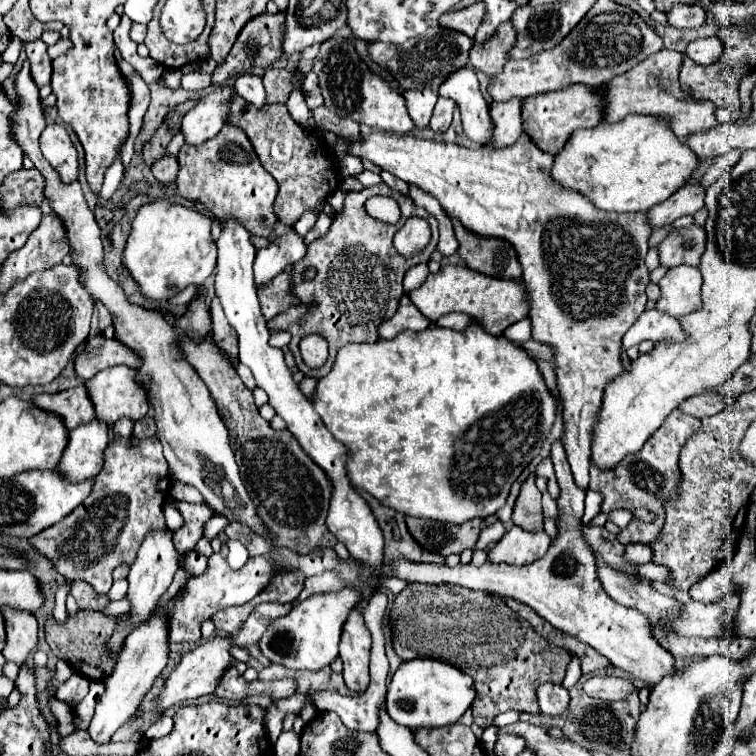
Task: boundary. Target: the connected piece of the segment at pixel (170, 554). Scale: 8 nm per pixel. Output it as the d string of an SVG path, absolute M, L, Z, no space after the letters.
M166 528L166 530L150 530L150 534L146 534L146 538L144 538L144 542L142 542L142 546L140 546L140 550L138 550L138 554L136 554L136 560L134 560L134 564L132 564L132 568L130 568L130 574L128 574L128 582L130 582L128 598L130 598L130 602L132 602L132 608L130 608L130 612L128 612L128 620L118 622L118 628L116 628L116 632L114 632L114 636L112 636L110 644L108 644L112 652L120 650L124 638L126 638L138 624L142 624L142 622L146 622L146 620L150 618L152 608L156 606L158 596L160 596L162 592L166 592L166 588L170 586L172 576L174 576L174 572L178 570L178 558L180 558L180 554L178 554L178 550L176 550L172 538L174 538L174 532L172 532L170 528Z

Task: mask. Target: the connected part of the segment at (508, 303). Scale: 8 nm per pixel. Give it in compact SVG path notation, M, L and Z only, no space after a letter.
M442 266L436 274L430 274L428 280L414 292L408 294L414 306L436 322L440 316L450 312L464 312L472 318L478 318L490 334L502 334L508 326L518 320L528 318L528 294L526 286L522 286L522 278L490 278L486 274L478 274L468 266Z

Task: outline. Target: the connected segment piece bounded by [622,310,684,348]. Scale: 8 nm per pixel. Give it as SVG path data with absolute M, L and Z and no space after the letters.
M644 310L642 316L636 320L636 324L624 334L622 344L624 348L630 348L634 344L640 344L642 340L662 342L666 338L672 338L672 340L684 338L678 320L658 310Z

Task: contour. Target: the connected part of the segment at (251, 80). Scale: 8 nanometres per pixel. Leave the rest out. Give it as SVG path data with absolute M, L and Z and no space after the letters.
M242 74L236 84L236 94L242 96L244 100L256 104L256 106L264 106L264 86L262 86L262 78L256 74Z

